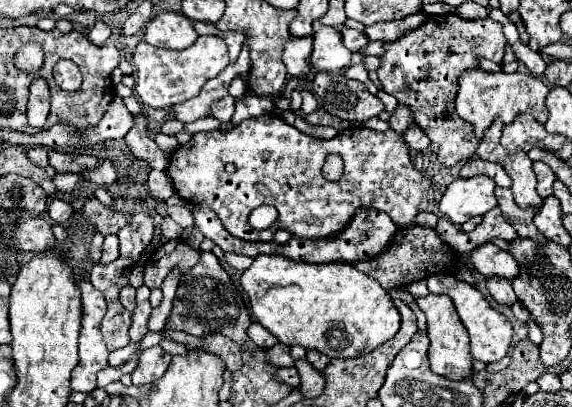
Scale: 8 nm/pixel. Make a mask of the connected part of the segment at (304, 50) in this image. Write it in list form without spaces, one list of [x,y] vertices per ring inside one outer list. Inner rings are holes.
[[[311,36],[291,38],[283,50],[283,62],[287,66],[287,72],[291,76],[307,74],[311,68],[311,52],[313,52],[313,38]]]

